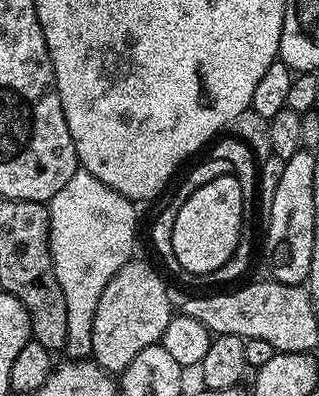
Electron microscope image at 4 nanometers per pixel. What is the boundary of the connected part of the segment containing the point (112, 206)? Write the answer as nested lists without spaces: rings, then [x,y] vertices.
[[[82,168],[75,170],[61,192],[50,200],[51,258],[55,261],[57,284],[61,284],[61,292],[65,292],[65,312],[69,319],[65,347],[68,359],[91,358],[97,300],[101,300],[105,284],[109,284],[134,255],[131,253],[135,250],[135,206],[132,199],[118,194]]]

